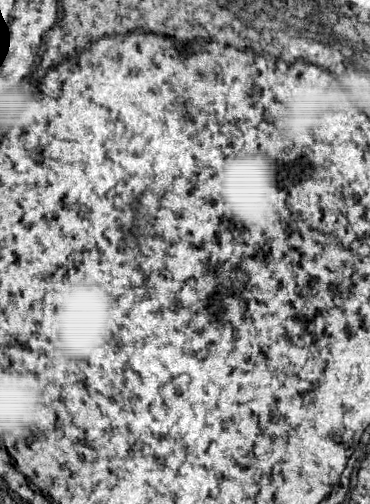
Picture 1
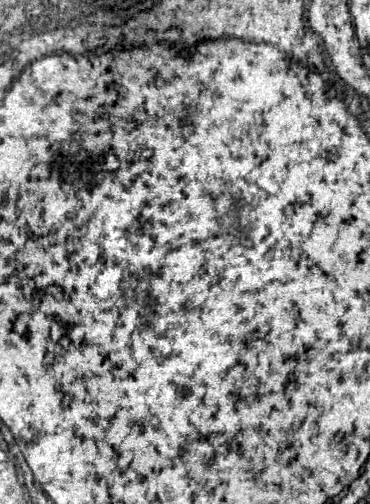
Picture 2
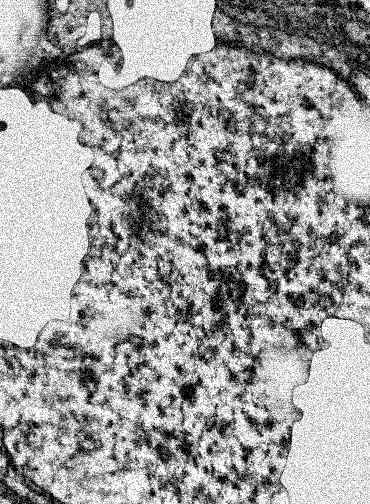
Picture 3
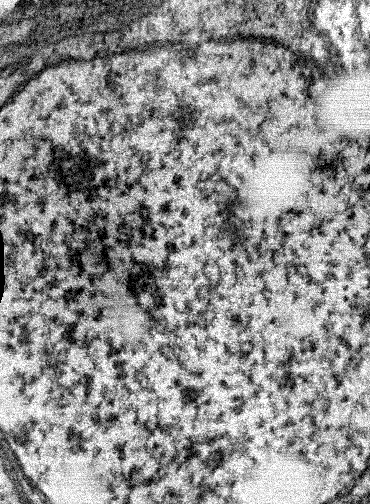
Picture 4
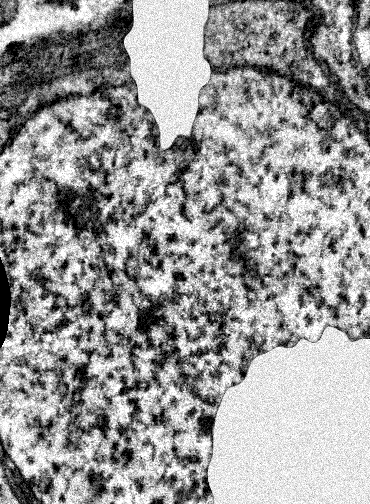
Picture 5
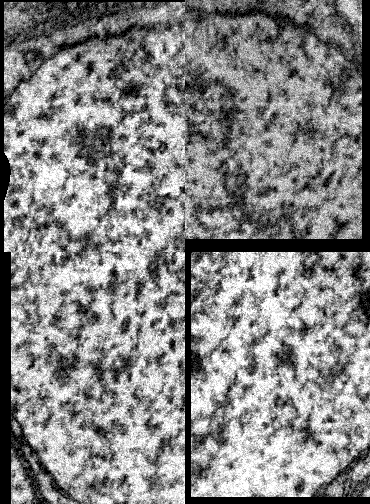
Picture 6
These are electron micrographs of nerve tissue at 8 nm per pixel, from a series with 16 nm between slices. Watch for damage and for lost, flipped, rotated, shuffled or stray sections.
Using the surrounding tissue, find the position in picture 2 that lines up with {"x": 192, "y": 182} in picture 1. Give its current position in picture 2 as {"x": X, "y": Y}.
{"x": 184, "y": 185}

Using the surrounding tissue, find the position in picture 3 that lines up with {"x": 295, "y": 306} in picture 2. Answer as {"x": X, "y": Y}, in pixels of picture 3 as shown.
{"x": 87, "y": 309}

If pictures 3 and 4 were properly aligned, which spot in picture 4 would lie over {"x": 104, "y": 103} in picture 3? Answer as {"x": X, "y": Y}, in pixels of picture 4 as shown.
{"x": 267, "y": 103}

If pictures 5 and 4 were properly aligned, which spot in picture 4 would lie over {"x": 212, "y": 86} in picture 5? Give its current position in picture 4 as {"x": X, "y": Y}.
{"x": 216, "y": 58}

